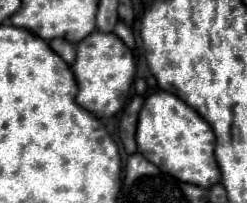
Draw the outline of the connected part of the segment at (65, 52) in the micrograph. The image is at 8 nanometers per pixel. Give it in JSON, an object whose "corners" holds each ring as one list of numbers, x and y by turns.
{"corners":[[52,39,50,41,50,47,68,63,72,65,74,59,76,59,76,43,70,43,66,39]]}

